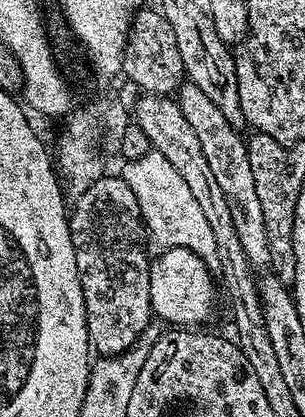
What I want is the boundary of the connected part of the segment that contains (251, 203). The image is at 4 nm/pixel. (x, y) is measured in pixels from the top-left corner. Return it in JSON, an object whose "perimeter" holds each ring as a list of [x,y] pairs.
{"perimeter":[[[218,115],[210,116],[189,116],[189,127],[193,127],[197,143],[201,143],[201,152],[209,163],[209,171],[213,171],[213,179],[217,179],[217,187],[221,187],[225,195],[225,203],[229,203],[229,215],[233,215],[233,227],[237,227],[237,239],[241,239],[241,251],[245,251],[252,267],[259,271],[266,270],[271,264],[269,238],[265,235],[268,218],[262,214],[261,202],[257,199],[256,184],[247,154],[248,142],[244,134],[227,119]]]}

